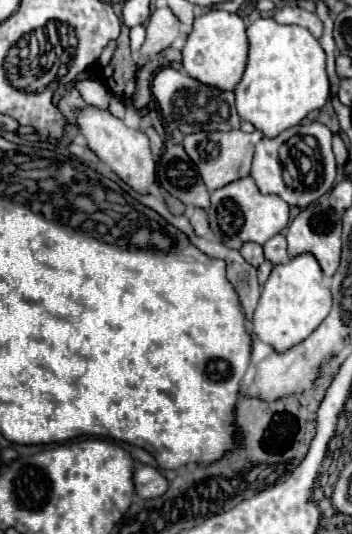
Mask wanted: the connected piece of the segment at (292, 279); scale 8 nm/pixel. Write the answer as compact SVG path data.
M300 254L288 264L274 266L268 282L262 288L262 296L252 320L252 332L258 340L270 344L278 354L284 354L292 346L306 340L322 324L330 308L332 296L324 284L320 264L316 258L312 258L312 254Z

